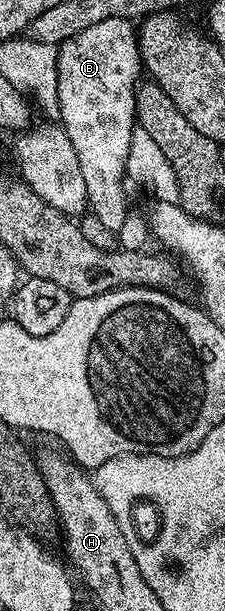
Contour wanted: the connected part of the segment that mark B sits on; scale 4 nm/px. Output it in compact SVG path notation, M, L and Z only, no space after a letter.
M112 17L76 33L57 48L57 120L75 150L88 209L110 232L125 222L122 182L136 123L136 88L143 74L136 31L130 19Z

